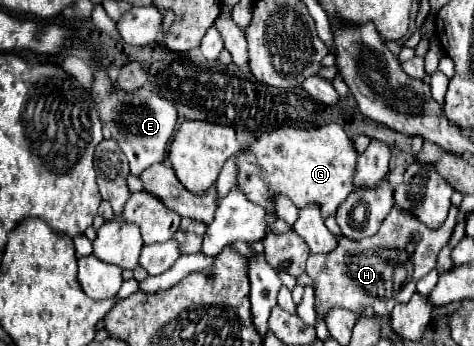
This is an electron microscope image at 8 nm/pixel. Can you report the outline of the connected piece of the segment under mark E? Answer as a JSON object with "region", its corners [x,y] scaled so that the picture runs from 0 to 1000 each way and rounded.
{"region":[[[200,188],[196,269],[205,309],[213,321],[213,344],[230,367],[234,396],[264,442],[281,506],[293,506],[306,483],[319,483],[323,471],[340,471],[348,460],[348,431],[373,355],[373,315],[365,292],[352,292],[310,257],[289,257],[281,269],[247,263],[238,251],[230,211],[205,188]]]}

